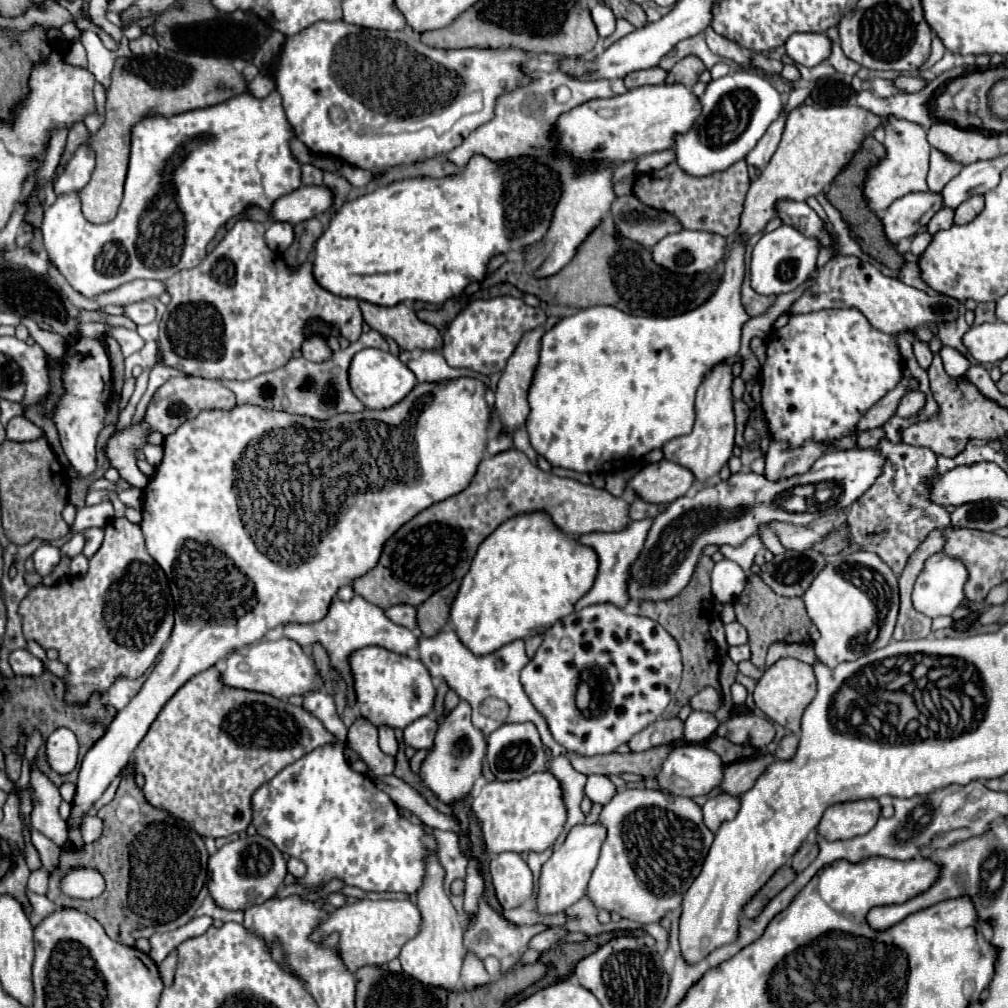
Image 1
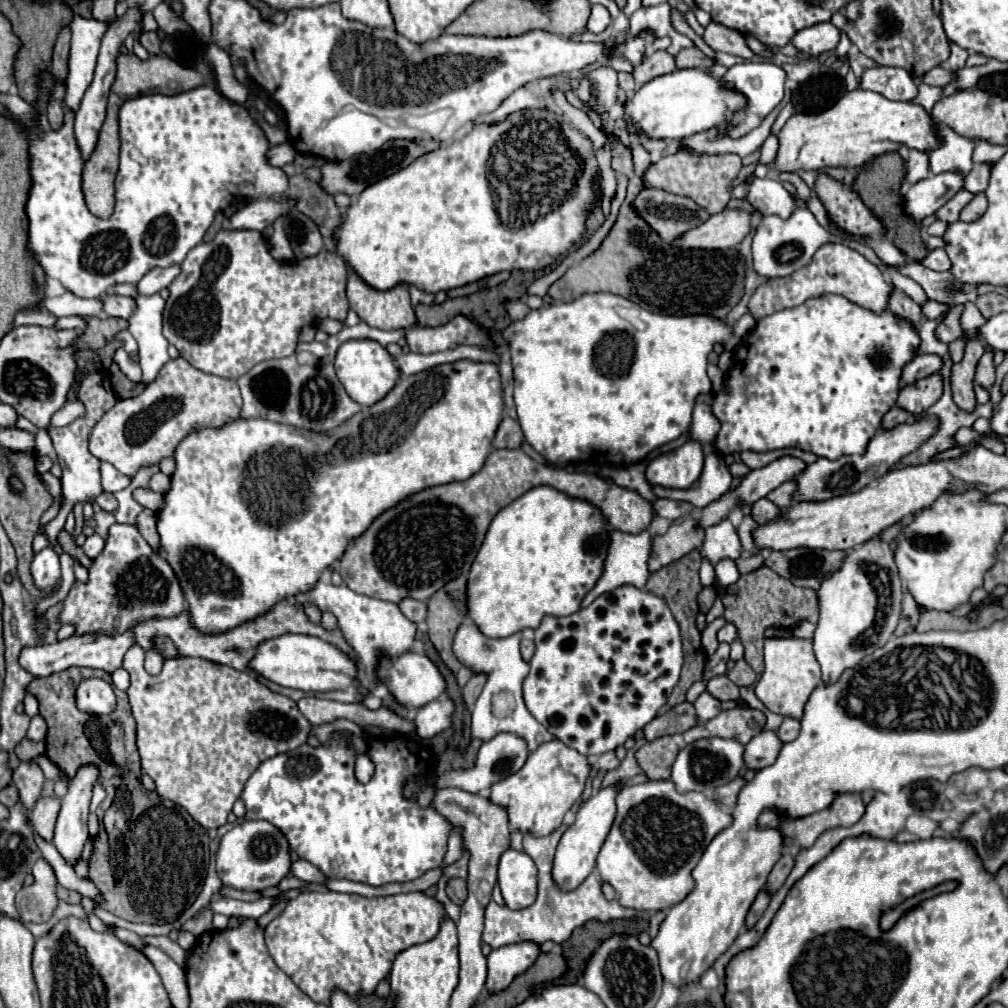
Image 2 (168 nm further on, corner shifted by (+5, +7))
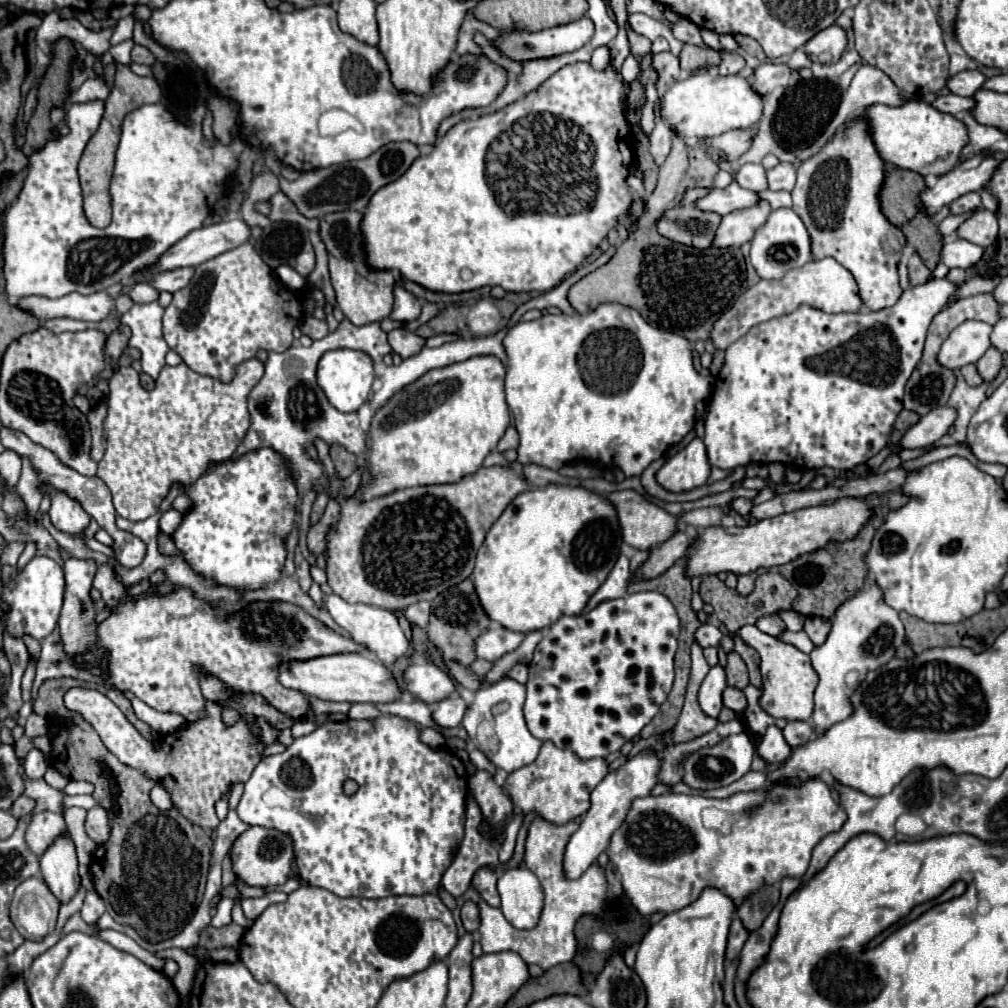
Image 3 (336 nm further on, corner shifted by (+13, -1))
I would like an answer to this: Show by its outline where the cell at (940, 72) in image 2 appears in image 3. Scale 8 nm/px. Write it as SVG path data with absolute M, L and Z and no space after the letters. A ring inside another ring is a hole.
M968 70L968 72L960 72L950 76L950 80L946 82L946 88L956 94L956 96L972 96L976 90L982 88L986 76L978 70Z

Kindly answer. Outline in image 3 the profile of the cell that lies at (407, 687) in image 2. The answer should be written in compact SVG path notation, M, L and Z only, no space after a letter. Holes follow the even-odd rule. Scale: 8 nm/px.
M432 662L410 664L404 670L406 692L424 704L440 702L454 692L452 678Z

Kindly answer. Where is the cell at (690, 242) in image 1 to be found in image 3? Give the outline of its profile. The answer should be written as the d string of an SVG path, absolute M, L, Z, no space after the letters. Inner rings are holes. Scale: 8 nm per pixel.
M760 200L758 206L746 208L746 210L734 210L726 216L722 216L718 232L714 234L716 248L730 248L730 246L742 246L744 242L750 242L756 228L766 222L770 214L770 206L766 200Z

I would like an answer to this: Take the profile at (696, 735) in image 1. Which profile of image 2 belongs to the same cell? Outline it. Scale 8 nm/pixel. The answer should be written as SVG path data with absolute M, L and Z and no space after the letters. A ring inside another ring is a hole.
M708 690L698 696L694 706L696 706L696 712L698 712L700 720L710 720L710 718L718 716L718 712L720 712L720 700L714 698Z

